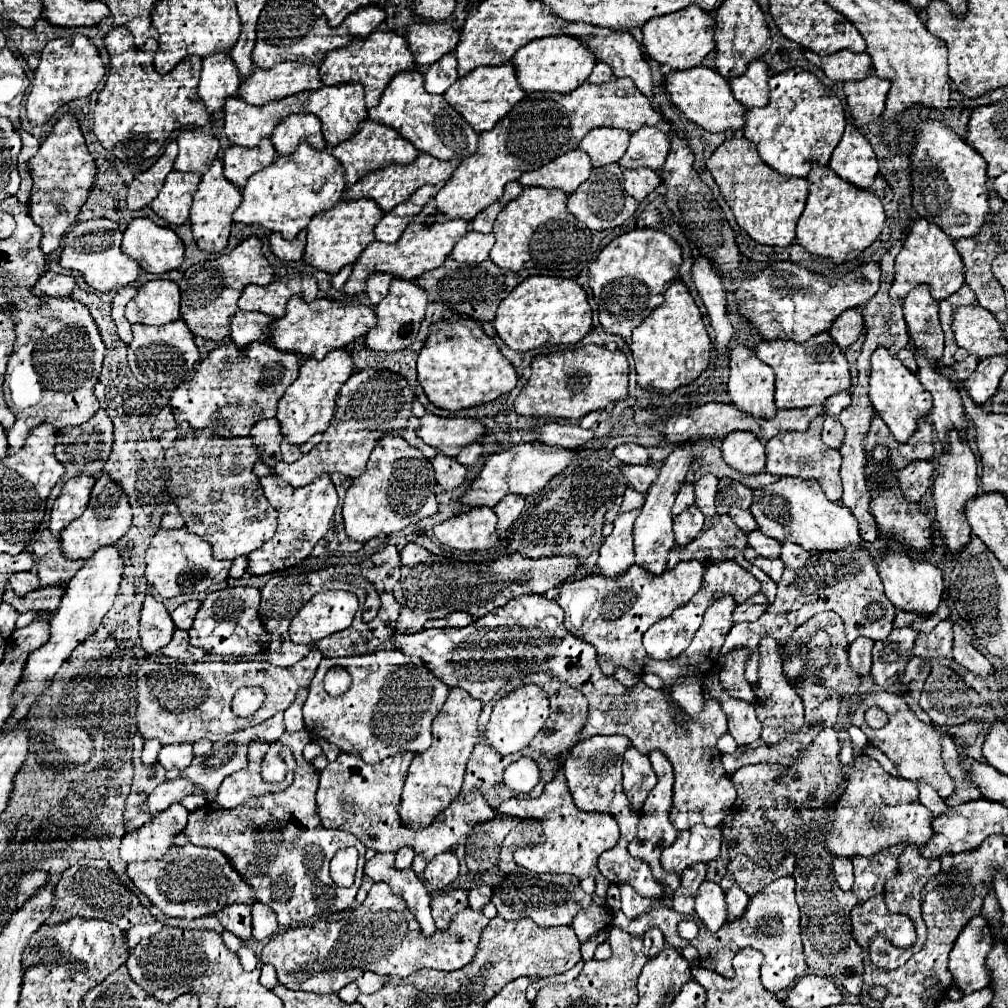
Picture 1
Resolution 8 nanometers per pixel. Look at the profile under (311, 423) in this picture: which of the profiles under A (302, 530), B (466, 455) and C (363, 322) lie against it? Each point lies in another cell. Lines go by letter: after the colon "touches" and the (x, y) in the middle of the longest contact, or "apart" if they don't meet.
A: apart
B: apart
C: touches (327, 353)

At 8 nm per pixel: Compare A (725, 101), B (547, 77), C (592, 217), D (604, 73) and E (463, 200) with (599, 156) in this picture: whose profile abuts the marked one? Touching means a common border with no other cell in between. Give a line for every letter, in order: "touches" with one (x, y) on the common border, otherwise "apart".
A: apart
B: apart
C: touches (605, 165)
D: apart
E: touches (602, 126)

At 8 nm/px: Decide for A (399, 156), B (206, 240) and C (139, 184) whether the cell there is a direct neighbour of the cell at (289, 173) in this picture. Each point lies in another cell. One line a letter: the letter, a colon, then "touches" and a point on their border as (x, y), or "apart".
A: touches (340, 165)
B: touches (238, 206)
C: apart

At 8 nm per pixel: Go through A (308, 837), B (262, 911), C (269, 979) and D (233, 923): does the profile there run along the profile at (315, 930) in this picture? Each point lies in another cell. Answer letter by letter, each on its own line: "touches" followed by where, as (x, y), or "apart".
A: touches (299, 924)
B: touches (273, 934)
C: touches (275, 971)
D: apart

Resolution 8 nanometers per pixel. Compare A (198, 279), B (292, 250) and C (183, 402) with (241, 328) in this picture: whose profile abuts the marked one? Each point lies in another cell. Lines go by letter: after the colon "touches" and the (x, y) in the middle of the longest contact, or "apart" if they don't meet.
A: touches (230, 322)
B: apart
C: touches (248, 344)

